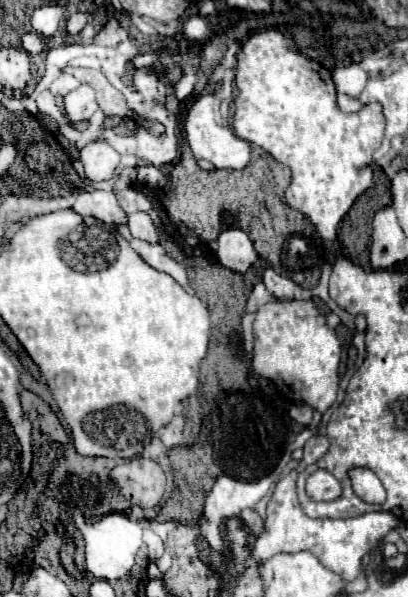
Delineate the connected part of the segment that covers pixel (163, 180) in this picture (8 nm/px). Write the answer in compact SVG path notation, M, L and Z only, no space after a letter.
M139 166L137 178L139 178L139 182L147 184L149 188L165 188L165 184L167 184L167 176L153 166Z

